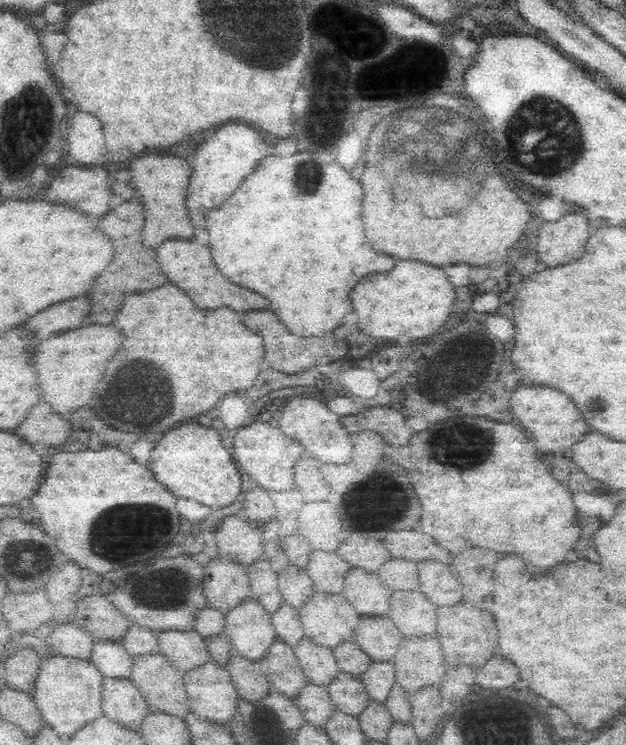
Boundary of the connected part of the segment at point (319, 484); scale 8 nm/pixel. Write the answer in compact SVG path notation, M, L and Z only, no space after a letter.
M300 456L294 466L294 484L302 490L302 494L308 502L310 500L324 500L328 494L326 480L322 478L318 466L320 466L318 460L306 458L306 456Z

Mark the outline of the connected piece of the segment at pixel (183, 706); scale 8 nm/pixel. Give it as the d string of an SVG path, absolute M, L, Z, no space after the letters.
M160 654L136 656L132 660L130 680L142 692L142 696L146 698L145 701L148 706L152 706L156 710L162 710L166 714L178 716L178 718L182 718L188 712L188 698L186 698L186 692L184 692L184 686L182 686L182 674L164 656L160 656Z

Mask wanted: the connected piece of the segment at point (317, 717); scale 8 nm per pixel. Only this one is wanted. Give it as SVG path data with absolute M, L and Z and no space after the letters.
M306 683L295 696L296 707L300 709L306 723L322 727L335 711L335 705L326 692L325 685Z

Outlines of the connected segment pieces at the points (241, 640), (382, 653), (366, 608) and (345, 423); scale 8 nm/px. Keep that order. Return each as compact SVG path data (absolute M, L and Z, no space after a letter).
M248 598L244 602L236 605L232 610L224 610L222 613L224 617L224 626L222 632L228 634L230 646L232 650L238 651L244 658L255 661L266 652L266 648L272 644L274 638L274 630L270 624L270 613L254 598Z
M368 616L366 620L356 622L354 642L371 660L392 660L400 642L400 632L382 616Z
M352 568L346 574L342 594L362 614L386 614L390 590L380 582L376 572Z
M360 402L362 410L370 408L360 414L348 414L340 418L340 424L346 432L360 432L360 430L374 430L382 436L382 440L390 447L405 446L414 432L404 423L404 416L392 408L368 406L374 402Z

